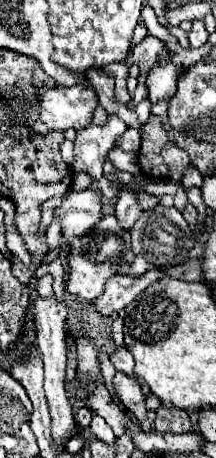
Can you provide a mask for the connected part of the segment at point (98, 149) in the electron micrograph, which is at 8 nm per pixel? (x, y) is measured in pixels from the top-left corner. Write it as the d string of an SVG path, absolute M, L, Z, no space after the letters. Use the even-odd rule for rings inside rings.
M111 114L103 126L95 126L83 130L75 138L75 158L73 158L73 172L87 172L93 180L103 176L103 160L107 152L115 146L115 140L127 130L125 122Z

